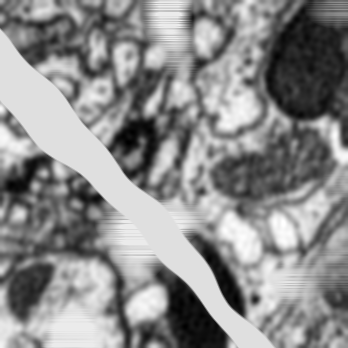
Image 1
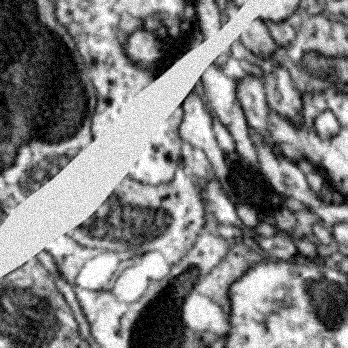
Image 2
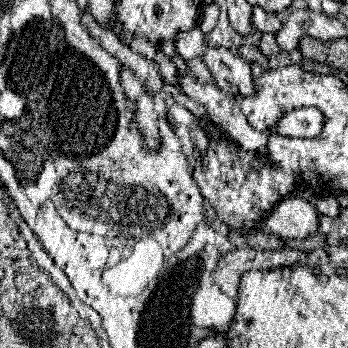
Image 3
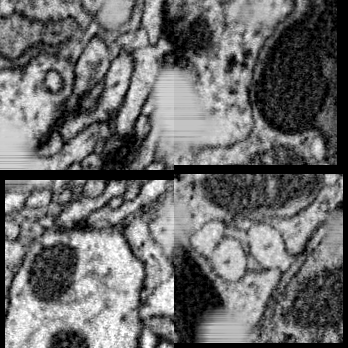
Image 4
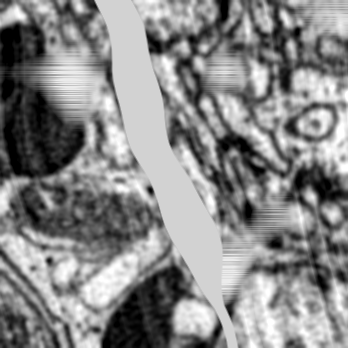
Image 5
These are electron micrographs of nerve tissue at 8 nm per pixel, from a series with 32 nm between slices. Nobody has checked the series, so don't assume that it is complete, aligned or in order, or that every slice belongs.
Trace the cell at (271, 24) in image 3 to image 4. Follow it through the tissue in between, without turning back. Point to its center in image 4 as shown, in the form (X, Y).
(92, 2)

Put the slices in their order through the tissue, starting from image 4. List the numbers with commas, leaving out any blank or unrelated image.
4, 2, 1, 5, 3

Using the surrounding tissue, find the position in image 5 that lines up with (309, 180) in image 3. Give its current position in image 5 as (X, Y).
(313, 182)

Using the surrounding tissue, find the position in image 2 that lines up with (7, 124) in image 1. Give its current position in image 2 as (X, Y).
(341, 130)

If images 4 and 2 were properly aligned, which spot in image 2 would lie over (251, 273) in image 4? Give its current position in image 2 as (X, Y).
(106, 297)

